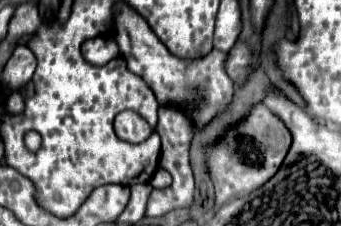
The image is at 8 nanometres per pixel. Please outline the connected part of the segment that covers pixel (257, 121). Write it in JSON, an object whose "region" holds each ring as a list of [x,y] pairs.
{"region":[[[257,104],[247,120],[239,124],[235,130],[231,130],[217,146],[207,150],[207,164],[215,182],[215,194],[217,194],[217,206],[225,204],[233,198],[235,192],[253,192],[261,184],[269,182],[273,174],[277,174],[275,168],[275,142],[277,142],[277,166],[285,160],[285,154],[291,146],[291,132],[281,122],[279,116],[275,116],[265,104]]]}

